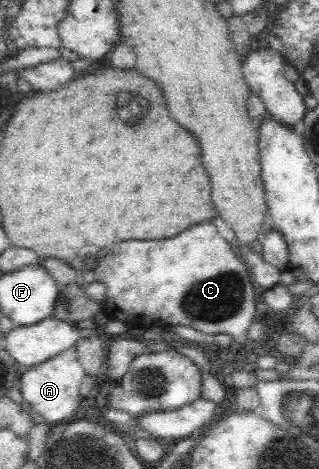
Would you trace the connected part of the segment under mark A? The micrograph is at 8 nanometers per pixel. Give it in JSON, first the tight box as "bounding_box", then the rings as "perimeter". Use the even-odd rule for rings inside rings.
{"bounding_box":[18,347,85,424],"perimeter":[[[70,347],[46,362],[29,367],[22,374],[18,388],[24,398],[24,405],[32,414],[44,418],[49,424],[70,421],[83,403],[78,392],[84,375],[85,370],[78,360],[76,349]]]}

